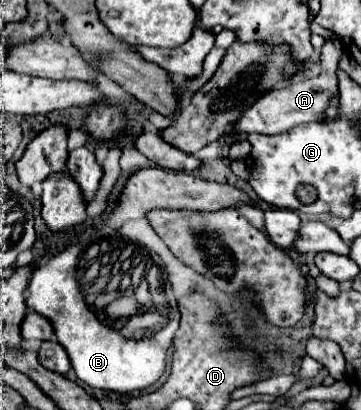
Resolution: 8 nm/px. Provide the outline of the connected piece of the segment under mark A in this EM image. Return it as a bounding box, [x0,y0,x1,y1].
[233,40,341,134]

